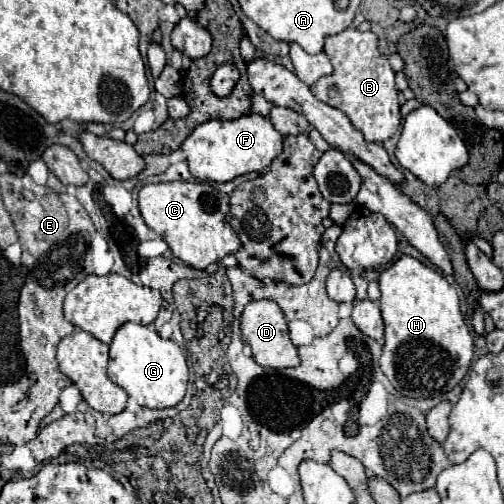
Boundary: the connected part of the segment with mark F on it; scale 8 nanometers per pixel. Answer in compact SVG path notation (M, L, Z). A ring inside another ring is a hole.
M251 113L233 121L211 119L203 125L197 125L181 143L181 149L187 155L189 171L195 179L225 183L239 175L263 171L265 167L269 167L277 157L277 151L281 151L281 143L283 135L273 129L271 121L267 117Z

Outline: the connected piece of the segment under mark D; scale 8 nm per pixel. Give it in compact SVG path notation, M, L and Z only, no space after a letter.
M251 301L243 315L241 315L241 333L245 343L253 349L253 359L261 367L271 367L271 369L287 369L287 367L297 367L299 365L299 355L297 347L289 339L289 329L283 311L275 301Z

